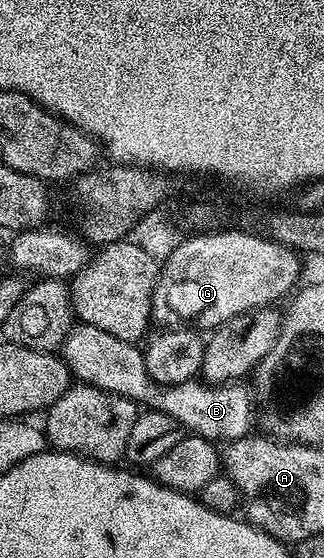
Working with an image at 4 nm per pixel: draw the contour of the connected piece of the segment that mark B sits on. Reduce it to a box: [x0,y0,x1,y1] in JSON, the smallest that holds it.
[87,327,253,444]

